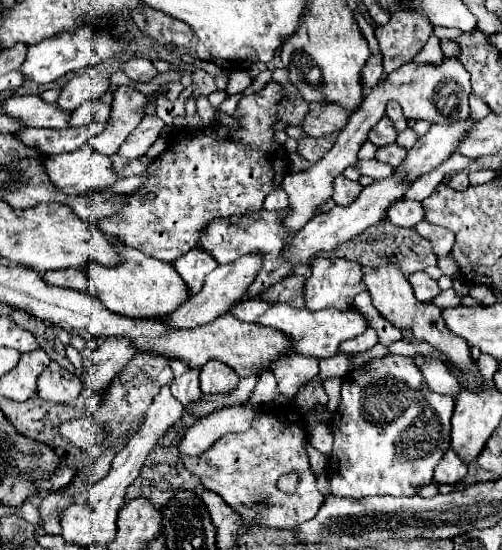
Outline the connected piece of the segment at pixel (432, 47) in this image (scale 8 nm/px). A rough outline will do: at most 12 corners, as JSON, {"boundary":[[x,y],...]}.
{"boundary":[[432,34],[421,52],[413,61],[436,63],[443,60],[438,56],[438,37]]}

